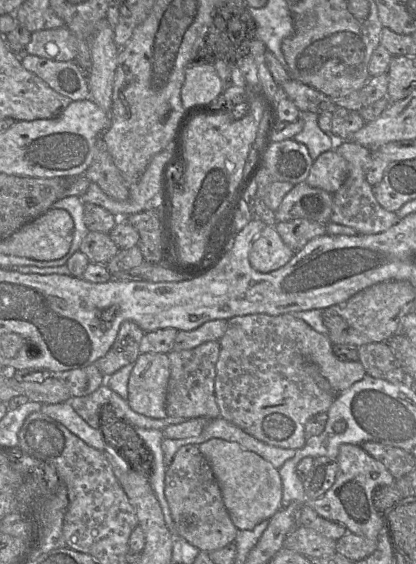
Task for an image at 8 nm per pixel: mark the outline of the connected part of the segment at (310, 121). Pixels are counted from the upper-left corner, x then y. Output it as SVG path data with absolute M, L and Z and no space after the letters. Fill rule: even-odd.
M300 112L303 120L303 129L292 139L298 143L304 144L314 161L321 153L333 150L336 141L331 134L325 134L318 126L318 114L312 112Z

